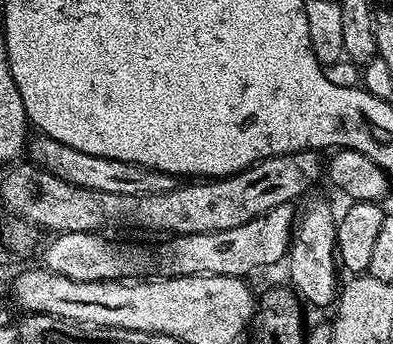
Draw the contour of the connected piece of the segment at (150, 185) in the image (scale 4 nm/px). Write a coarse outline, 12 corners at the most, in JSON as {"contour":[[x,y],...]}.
{"contour":[[46,136],[30,161],[82,190],[140,198],[176,190],[174,174],[89,156]]}

